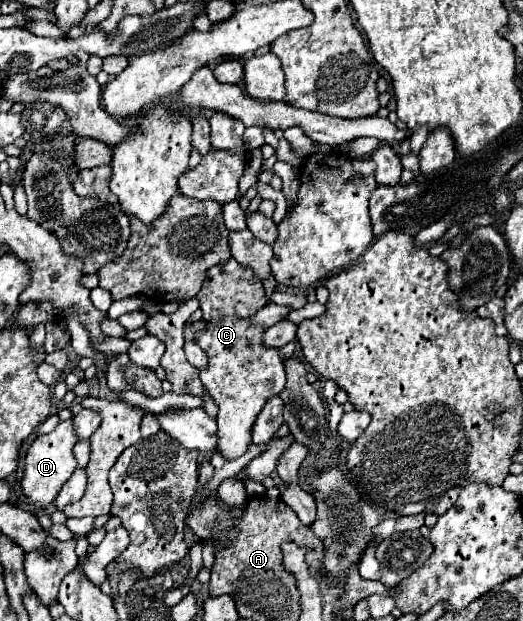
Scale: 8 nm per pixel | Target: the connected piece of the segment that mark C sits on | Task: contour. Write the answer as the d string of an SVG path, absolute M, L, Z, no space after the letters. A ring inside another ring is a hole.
M236 259L210 267L196 297L204 313L202 321L206 321L206 329L198 331L194 341L208 355L208 365L200 371L200 381L218 405L218 451L234 459L252 443L250 429L266 399L282 391L286 383L284 363L278 349L264 345L262 335L266 327L248 321L268 303L264 285L250 267L242 267Z

